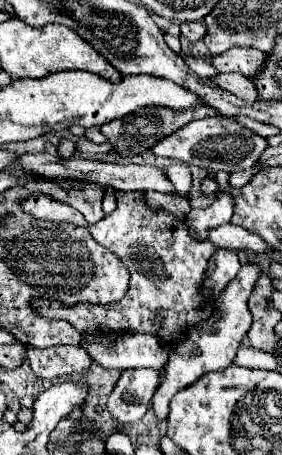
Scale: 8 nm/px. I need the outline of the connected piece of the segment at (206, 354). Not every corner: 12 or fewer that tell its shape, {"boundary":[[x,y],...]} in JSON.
{"boundary":[[243,264],[215,314],[171,348],[151,400],[167,418],[179,390],[231,366],[251,326],[263,268]]}

